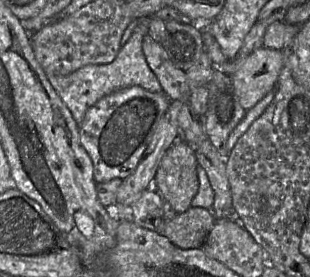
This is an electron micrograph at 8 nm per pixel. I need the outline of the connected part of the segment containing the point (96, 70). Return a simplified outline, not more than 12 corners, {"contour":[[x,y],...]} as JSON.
{"contour":[[147,18],[108,64],[46,75],[79,125],[98,100],[162,93],[142,50]]}

